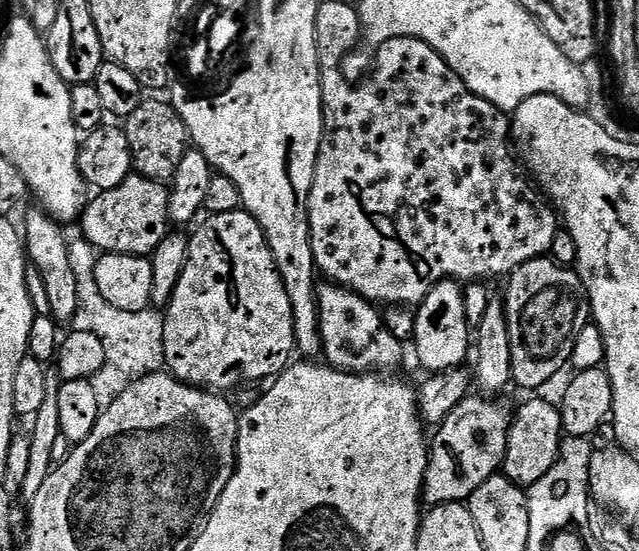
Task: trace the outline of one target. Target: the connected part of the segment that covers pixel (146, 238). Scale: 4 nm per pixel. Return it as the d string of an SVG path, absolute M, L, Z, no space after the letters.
M131 174L127 180L120 182L120 186L107 192L98 192L95 197L82 209L80 225L86 235L85 243L91 249L99 248L99 253L119 252L129 256L149 257L156 246L160 246L166 233L171 231L168 214L170 194L165 183Z

